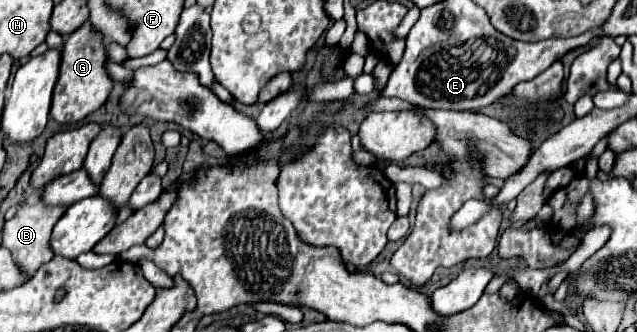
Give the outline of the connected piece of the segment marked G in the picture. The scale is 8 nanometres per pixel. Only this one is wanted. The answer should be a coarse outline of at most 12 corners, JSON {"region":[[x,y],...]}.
{"region":[[90,22],[68,36],[50,110],[80,122],[106,102],[102,36]]}

